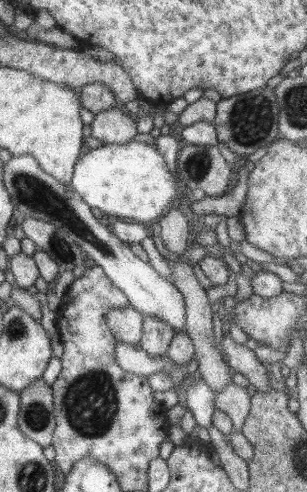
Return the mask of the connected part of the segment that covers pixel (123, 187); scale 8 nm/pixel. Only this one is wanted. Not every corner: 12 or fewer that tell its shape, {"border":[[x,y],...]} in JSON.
{"border":[[156,144],[90,149],[70,183],[105,217],[153,223],[183,193]]}

